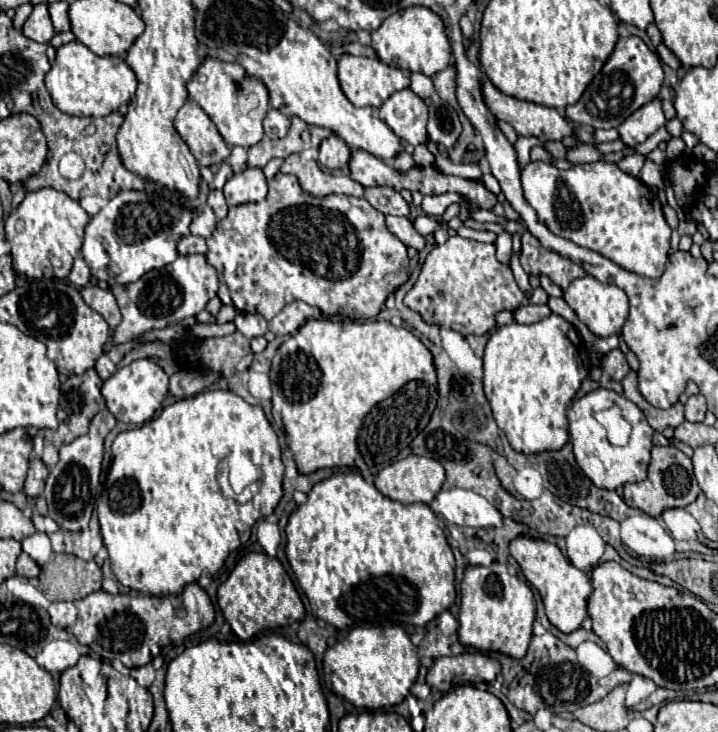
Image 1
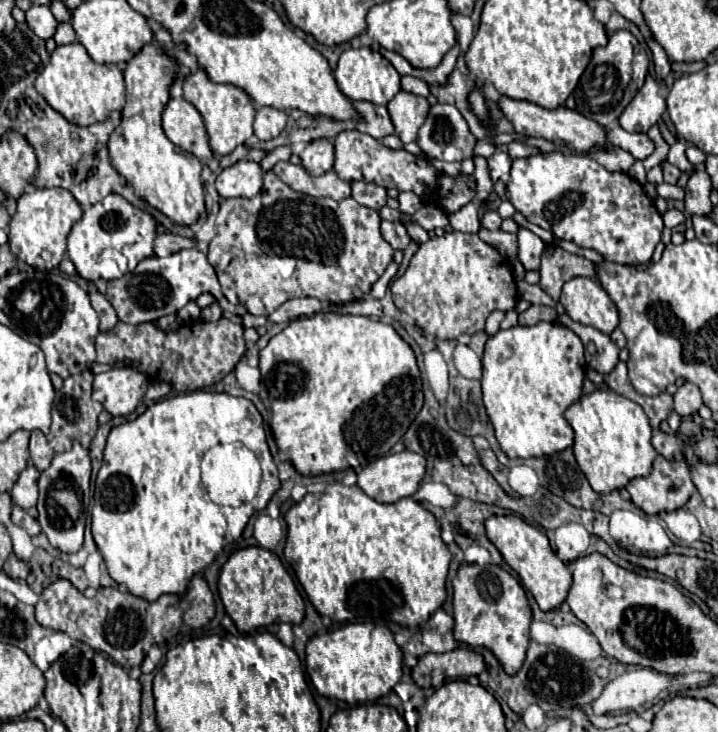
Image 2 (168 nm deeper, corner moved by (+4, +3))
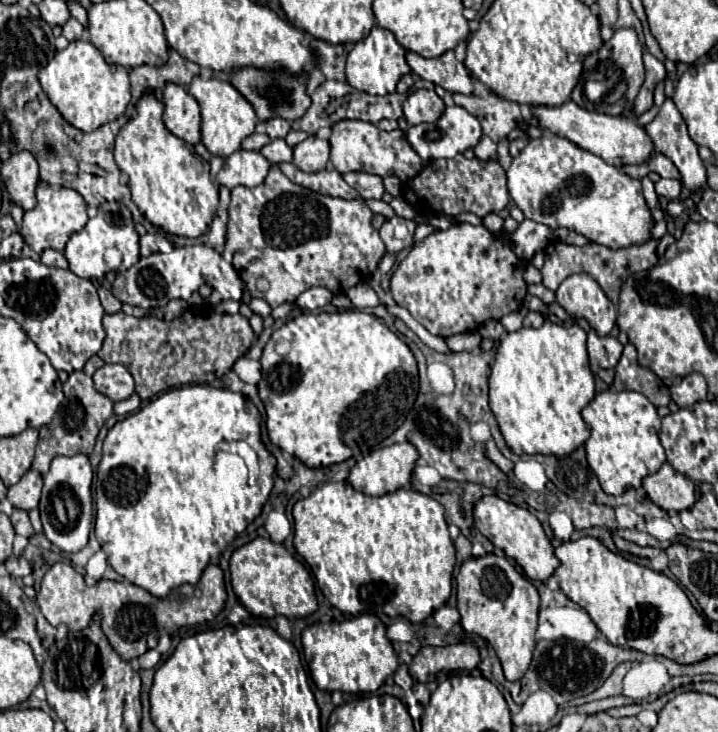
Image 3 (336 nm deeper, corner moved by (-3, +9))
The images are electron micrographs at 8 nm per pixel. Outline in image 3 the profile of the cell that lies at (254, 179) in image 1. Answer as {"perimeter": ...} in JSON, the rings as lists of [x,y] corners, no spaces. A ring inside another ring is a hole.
{"perimeter":[[[237,150],[225,160],[225,166],[217,174],[217,182],[227,186],[229,190],[233,190],[235,186],[255,188],[263,182],[269,168],[271,164],[265,160],[263,154]]]}

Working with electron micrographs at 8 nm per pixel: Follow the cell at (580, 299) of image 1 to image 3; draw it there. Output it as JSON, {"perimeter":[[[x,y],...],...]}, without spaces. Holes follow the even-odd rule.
{"perimeter":[[[589,274],[565,278],[555,294],[569,316],[585,318],[599,336],[611,334],[617,322],[617,308]]]}

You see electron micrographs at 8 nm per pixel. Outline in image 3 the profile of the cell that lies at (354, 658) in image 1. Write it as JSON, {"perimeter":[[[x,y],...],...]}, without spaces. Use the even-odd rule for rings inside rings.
{"perimeter":[[[373,614],[353,616],[345,622],[317,622],[303,632],[301,640],[313,682],[327,692],[377,692],[399,668],[397,652],[387,638],[387,626]]]}

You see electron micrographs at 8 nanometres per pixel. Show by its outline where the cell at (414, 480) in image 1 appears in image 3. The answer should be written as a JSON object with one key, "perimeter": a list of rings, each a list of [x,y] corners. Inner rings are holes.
{"perimeter":[[[403,442],[403,444],[393,444],[393,446],[387,446],[387,448],[381,448],[381,450],[375,450],[371,452],[367,458],[359,460],[351,472],[349,472],[349,484],[363,492],[363,494],[369,494],[369,496],[385,496],[385,494],[391,494],[399,488],[405,488],[411,484],[411,476],[413,476],[413,470],[415,470],[415,464],[419,460],[419,450],[415,450],[415,446],[411,446],[409,442]]]}

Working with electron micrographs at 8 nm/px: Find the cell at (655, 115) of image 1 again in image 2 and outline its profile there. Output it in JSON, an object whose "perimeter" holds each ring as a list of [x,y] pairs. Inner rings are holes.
{"perimeter":[[[648,76],[644,86],[620,114],[620,126],[626,132],[648,132],[650,126],[654,126],[664,112],[666,112],[666,102],[660,96],[660,88],[656,80]]]}

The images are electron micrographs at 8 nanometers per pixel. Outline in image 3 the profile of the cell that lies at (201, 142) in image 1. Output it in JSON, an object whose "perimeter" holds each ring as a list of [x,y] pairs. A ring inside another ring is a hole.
{"perimeter":[[[167,84],[163,90],[165,126],[187,144],[201,142],[201,108],[197,100],[179,84]]]}

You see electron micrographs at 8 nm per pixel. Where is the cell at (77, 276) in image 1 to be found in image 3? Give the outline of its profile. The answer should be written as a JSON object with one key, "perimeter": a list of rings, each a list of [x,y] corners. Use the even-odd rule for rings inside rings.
{"perimeter":[[[45,250],[41,254],[41,262],[45,266],[55,266],[55,268],[69,268],[69,262],[65,258],[63,252],[57,252],[57,250]]]}

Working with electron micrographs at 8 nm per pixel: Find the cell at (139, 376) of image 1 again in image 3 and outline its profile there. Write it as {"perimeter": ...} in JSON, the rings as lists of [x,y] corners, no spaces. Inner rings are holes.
{"perimeter":[[[105,364],[93,374],[95,390],[111,398],[111,402],[127,400],[135,392],[135,382],[123,364]]]}

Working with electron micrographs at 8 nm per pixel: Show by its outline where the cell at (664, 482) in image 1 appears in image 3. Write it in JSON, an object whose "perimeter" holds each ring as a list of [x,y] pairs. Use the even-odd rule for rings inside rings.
{"perimeter":[[[669,462],[661,466],[659,472],[643,478],[643,488],[653,504],[663,510],[687,510],[695,502],[695,484],[685,474],[673,470]]]}

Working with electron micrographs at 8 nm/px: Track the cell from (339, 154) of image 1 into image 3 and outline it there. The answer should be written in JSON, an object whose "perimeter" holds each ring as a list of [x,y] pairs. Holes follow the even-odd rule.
{"perimeter":[[[309,136],[293,148],[293,164],[303,172],[323,170],[329,162],[331,144],[317,136]]]}

